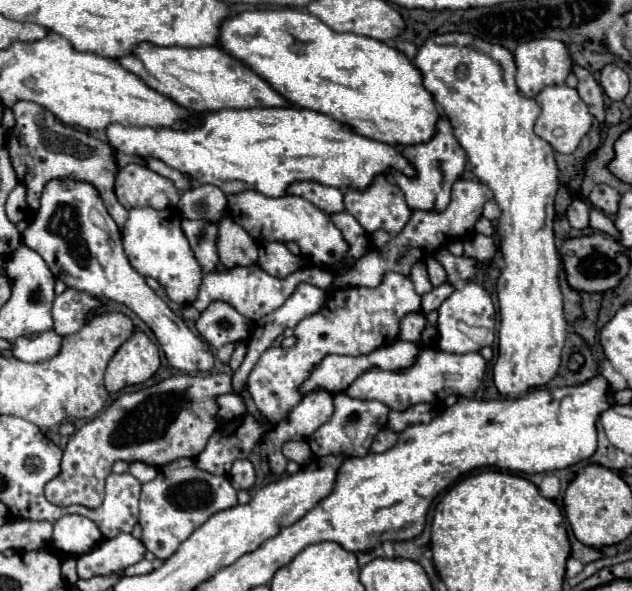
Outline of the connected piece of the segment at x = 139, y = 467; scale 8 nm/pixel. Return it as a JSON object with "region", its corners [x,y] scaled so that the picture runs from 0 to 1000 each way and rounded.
{"region":[[[209,782],[206,785],[206,799],[222,812],[222,816],[237,816],[241,809],[247,809],[250,795],[231,782]]]}

